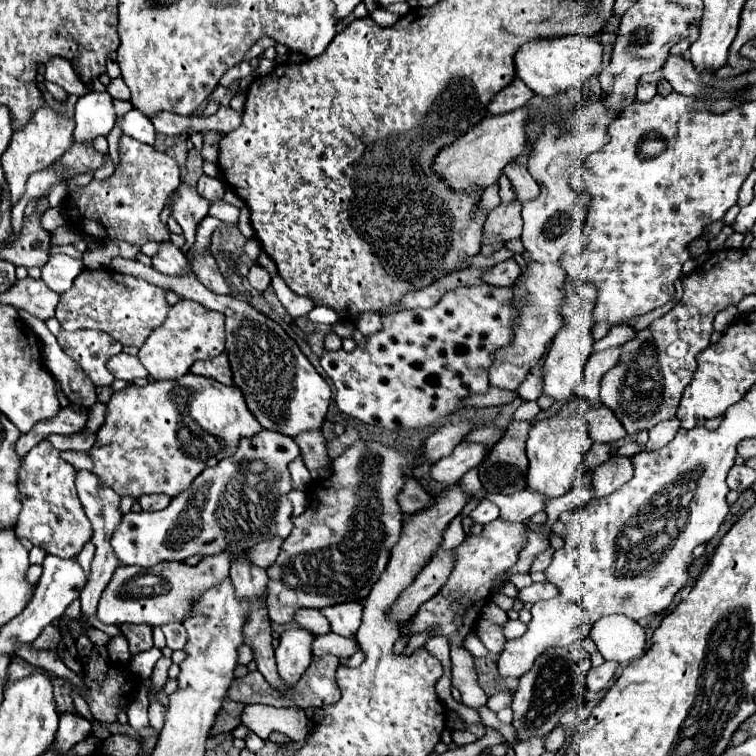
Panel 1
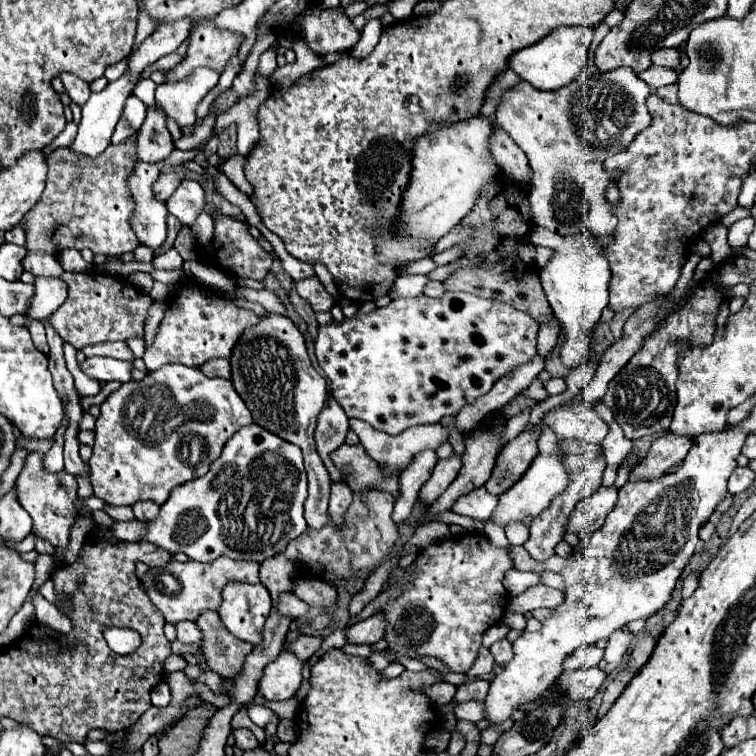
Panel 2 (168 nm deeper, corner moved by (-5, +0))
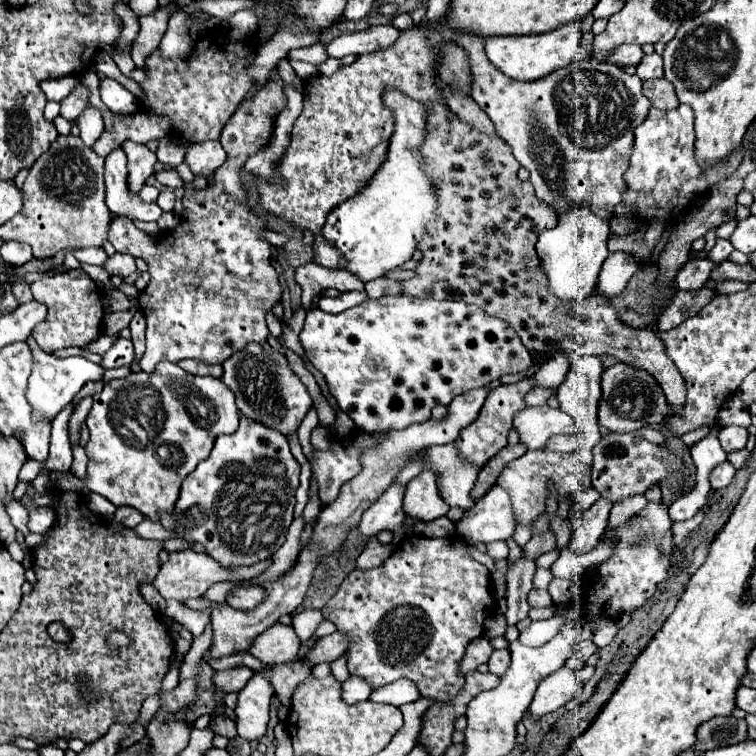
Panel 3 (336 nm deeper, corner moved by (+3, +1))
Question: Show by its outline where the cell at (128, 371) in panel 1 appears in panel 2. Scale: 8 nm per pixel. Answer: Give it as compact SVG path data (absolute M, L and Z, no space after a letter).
M90 357L80 367L88 377L92 377L100 383L132 381L132 369L134 369L132 361L118 361L118 359L110 359L110 357Z

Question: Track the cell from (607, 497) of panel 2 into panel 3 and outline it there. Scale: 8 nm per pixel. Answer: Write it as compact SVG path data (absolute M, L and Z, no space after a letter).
M546 530L544 534L530 538L530 542L522 548L522 552L524 552L524 556L528 560L536 560L540 554L550 552L554 548L556 548L556 538L554 538L554 534L550 530Z

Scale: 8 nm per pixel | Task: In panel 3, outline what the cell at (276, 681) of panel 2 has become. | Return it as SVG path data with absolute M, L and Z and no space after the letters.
M254 674L248 684L238 694L236 714L236 732L240 738L252 742L266 734L268 726L268 708L270 698L274 696L274 686L262 674Z

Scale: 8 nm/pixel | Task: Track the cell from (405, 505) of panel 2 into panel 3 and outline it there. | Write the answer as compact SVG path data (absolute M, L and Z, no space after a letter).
M392 484L362 516L358 530L364 536L364 540L370 540L382 530L392 530L394 538L392 544L398 546L398 542L404 538L404 520L406 514L402 512L402 498L404 498L404 486Z

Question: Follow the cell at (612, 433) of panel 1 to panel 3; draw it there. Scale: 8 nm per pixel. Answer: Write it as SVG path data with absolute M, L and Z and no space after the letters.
M524 408L514 416L512 428L518 432L520 442L530 450L544 448L546 440L554 434L576 434L576 422L558 408Z

